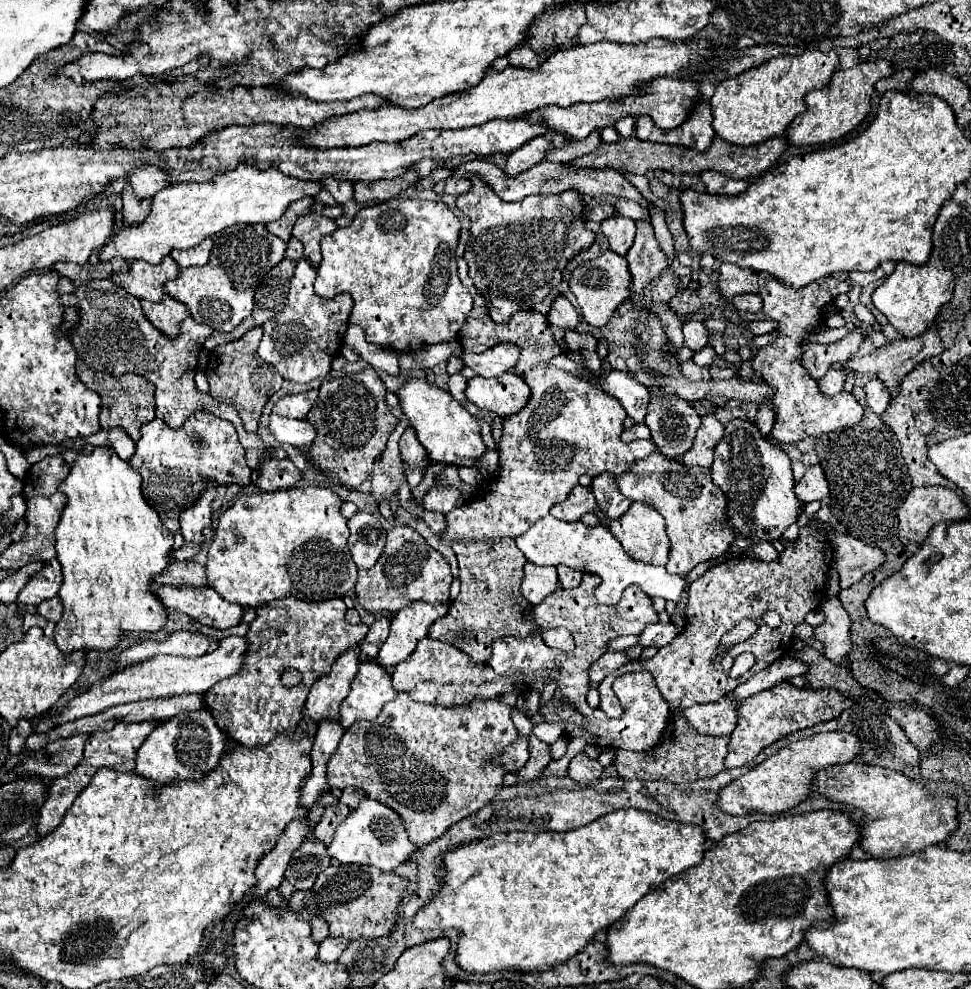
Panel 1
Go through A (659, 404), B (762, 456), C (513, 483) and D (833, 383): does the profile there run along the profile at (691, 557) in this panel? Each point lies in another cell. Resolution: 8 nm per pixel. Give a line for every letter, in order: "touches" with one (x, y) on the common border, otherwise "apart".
A: touches (667, 457)
B: touches (726, 501)
C: touches (628, 468)
D: apart

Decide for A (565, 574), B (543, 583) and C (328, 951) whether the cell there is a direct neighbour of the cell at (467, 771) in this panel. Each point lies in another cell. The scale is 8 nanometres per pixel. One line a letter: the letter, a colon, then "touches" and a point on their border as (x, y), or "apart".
A: apart
B: apart
C: apart

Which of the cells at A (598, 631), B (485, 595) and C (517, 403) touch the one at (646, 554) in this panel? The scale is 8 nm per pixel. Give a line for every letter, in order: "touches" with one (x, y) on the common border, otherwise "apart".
A: apart
B: apart
C: apart

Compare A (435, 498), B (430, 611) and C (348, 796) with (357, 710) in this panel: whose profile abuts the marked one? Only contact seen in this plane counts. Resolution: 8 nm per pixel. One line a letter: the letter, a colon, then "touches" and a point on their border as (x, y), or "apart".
A: apart
B: touches (381, 666)
C: apart

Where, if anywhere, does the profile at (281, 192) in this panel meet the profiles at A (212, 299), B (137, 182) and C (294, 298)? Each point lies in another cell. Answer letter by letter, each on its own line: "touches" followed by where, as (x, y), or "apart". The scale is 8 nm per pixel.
A: touches (239, 223)
B: touches (160, 190)
C: apart

